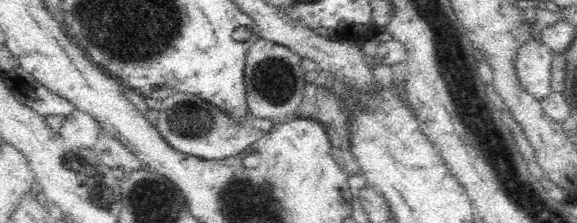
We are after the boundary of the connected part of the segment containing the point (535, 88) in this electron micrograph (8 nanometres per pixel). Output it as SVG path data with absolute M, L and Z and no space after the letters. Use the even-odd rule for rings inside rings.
M535 38L527 40L518 49L516 56L515 68L521 87L535 99L547 97L553 91L550 86L553 51Z

